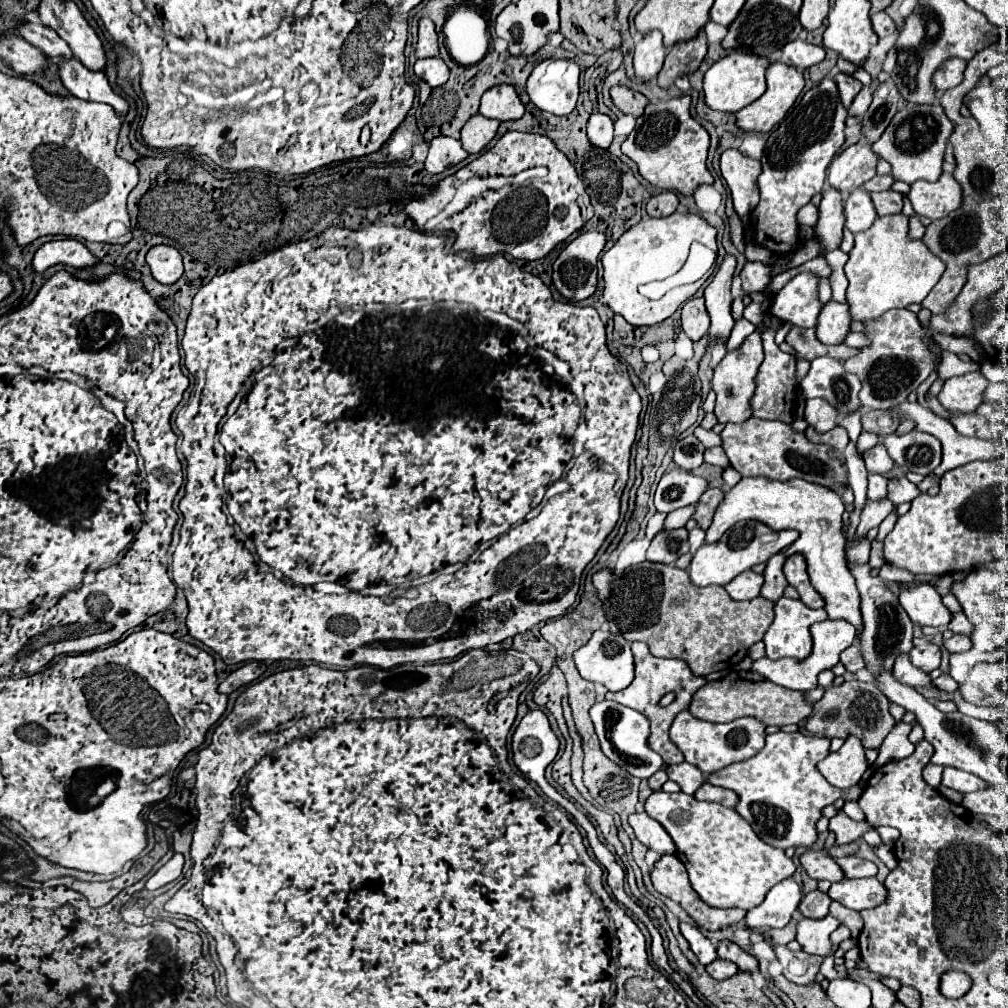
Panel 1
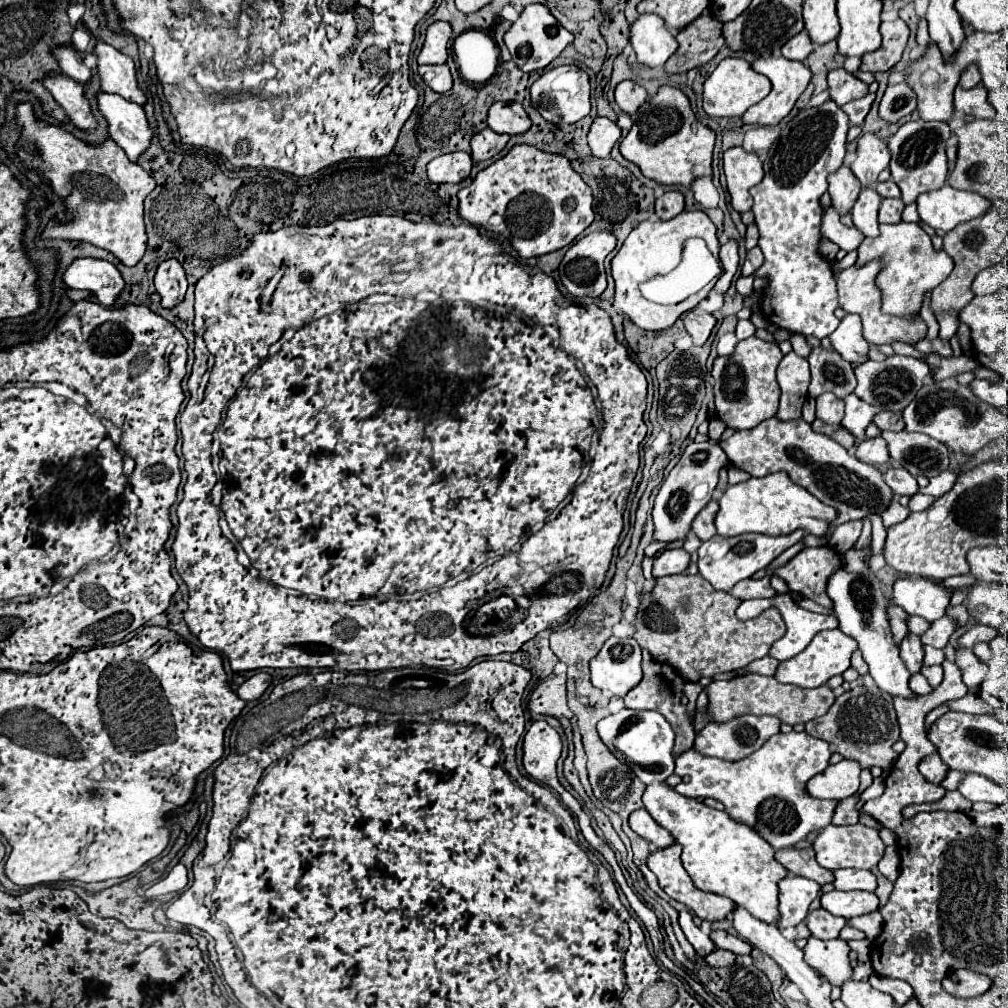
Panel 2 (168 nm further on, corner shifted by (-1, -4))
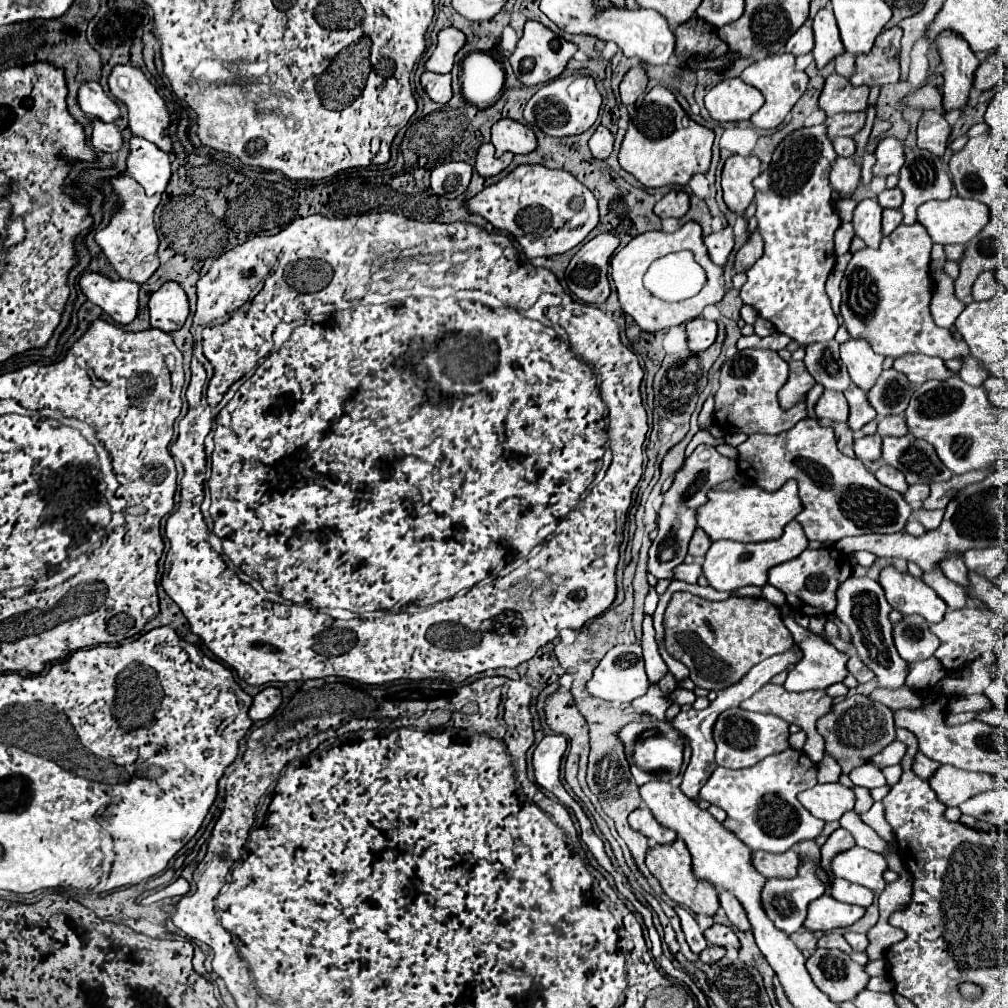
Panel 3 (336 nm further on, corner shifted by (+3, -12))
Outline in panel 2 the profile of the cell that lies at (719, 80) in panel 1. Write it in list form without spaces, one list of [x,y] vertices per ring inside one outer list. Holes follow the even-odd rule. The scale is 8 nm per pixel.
[[[726,58],[704,82],[704,110],[710,116],[742,116],[750,106],[764,100],[770,92],[770,80],[750,68],[742,58]]]

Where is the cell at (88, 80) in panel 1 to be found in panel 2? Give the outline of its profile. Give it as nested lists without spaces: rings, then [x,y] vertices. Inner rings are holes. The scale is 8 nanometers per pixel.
[[[106,92],[98,94],[98,106],[110,124],[110,138],[132,162],[138,162],[154,138],[142,106]]]

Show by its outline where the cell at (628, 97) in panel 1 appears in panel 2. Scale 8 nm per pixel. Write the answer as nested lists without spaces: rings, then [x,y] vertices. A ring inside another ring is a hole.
[[[624,80],[616,86],[616,102],[624,112],[634,114],[644,100],[646,100],[646,90],[636,82]]]

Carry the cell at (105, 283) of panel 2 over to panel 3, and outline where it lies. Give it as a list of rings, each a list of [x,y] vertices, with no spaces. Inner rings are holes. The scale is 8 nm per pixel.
[[[84,272],[80,278],[84,296],[100,306],[116,324],[128,324],[138,312],[140,284],[126,280],[110,280],[96,272]]]

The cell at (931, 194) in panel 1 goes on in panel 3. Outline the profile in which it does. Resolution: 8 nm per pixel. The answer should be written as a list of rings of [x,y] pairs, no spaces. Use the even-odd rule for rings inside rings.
[[[950,196],[948,200],[930,200],[918,208],[922,222],[938,244],[966,244],[988,224],[988,208],[982,202]]]

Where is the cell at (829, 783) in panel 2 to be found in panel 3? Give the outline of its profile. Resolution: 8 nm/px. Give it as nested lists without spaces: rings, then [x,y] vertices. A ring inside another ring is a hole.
[[[832,782],[832,784],[816,784],[814,788],[800,792],[798,800],[812,816],[824,822],[832,822],[840,820],[844,812],[854,808],[856,796],[852,788],[842,786],[840,782]]]

